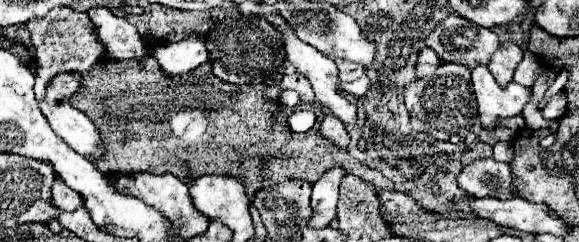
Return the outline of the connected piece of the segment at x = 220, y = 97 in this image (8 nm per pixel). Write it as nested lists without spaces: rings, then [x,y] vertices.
[[[143,56],[137,60],[99,60],[89,72],[81,74],[81,88],[69,98],[73,108],[87,114],[99,128],[105,140],[105,156],[95,162],[101,172],[153,172],[153,174],[173,174],[185,184],[191,184],[197,176],[203,174],[231,174],[245,182],[249,196],[261,188],[267,188],[285,180],[305,180],[315,184],[333,164],[341,164],[347,174],[357,174],[361,180],[377,188],[391,190],[393,184],[377,170],[367,168],[363,162],[353,160],[349,152],[343,152],[331,140],[319,134],[319,128],[311,128],[305,134],[295,134],[287,126],[287,116],[297,110],[313,110],[313,106],[299,104],[295,108],[281,106],[279,102],[269,102],[263,98],[267,84],[257,86],[235,86],[221,82],[211,74],[211,64],[205,62],[201,68],[195,68],[191,74],[179,78],[161,76],[157,60],[153,56]]]

